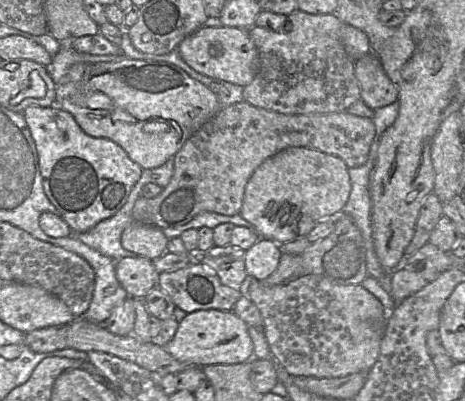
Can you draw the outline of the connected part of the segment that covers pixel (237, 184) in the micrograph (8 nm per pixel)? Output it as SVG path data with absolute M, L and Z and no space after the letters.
M245 101L222 108L213 118L193 133L174 156L174 174L170 183L154 198L139 197L132 209L134 222L155 225L159 228L182 226L202 212L223 215L240 213L245 187L255 169L266 159L289 147L316 149L341 158L348 168L366 163L375 136L371 118L341 111L328 114L286 115L255 107Z

